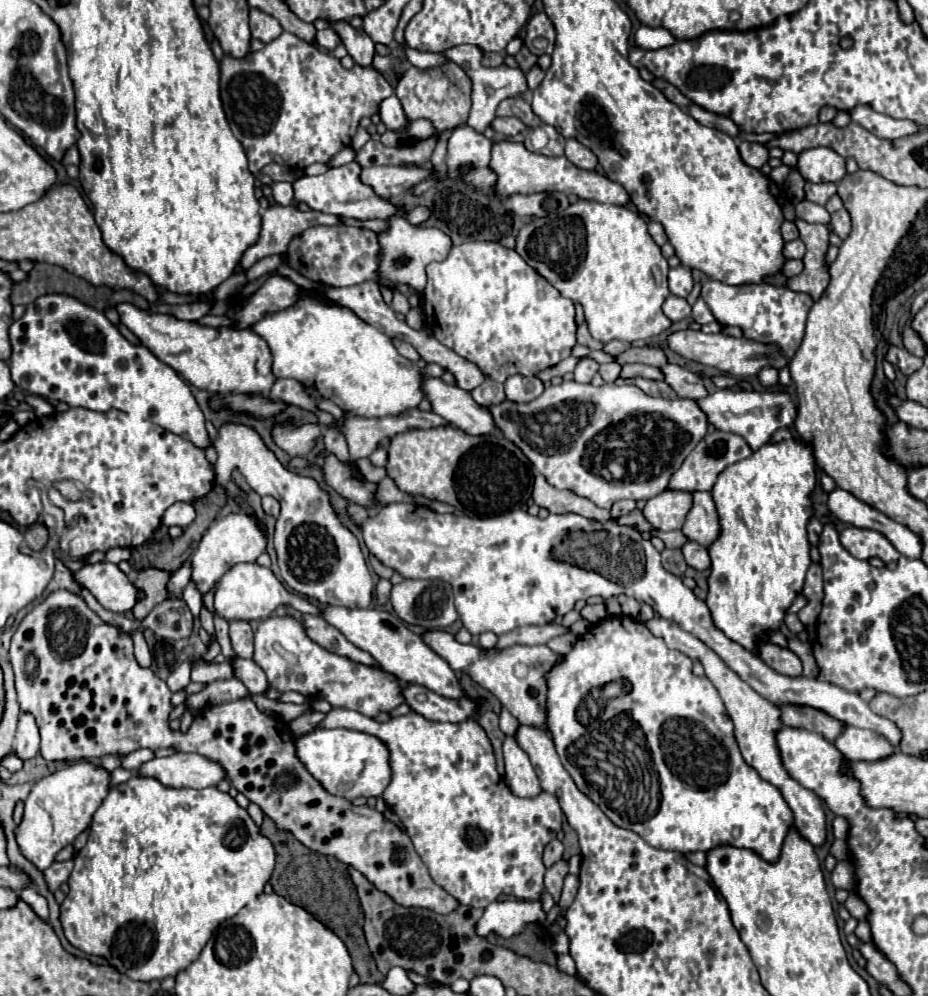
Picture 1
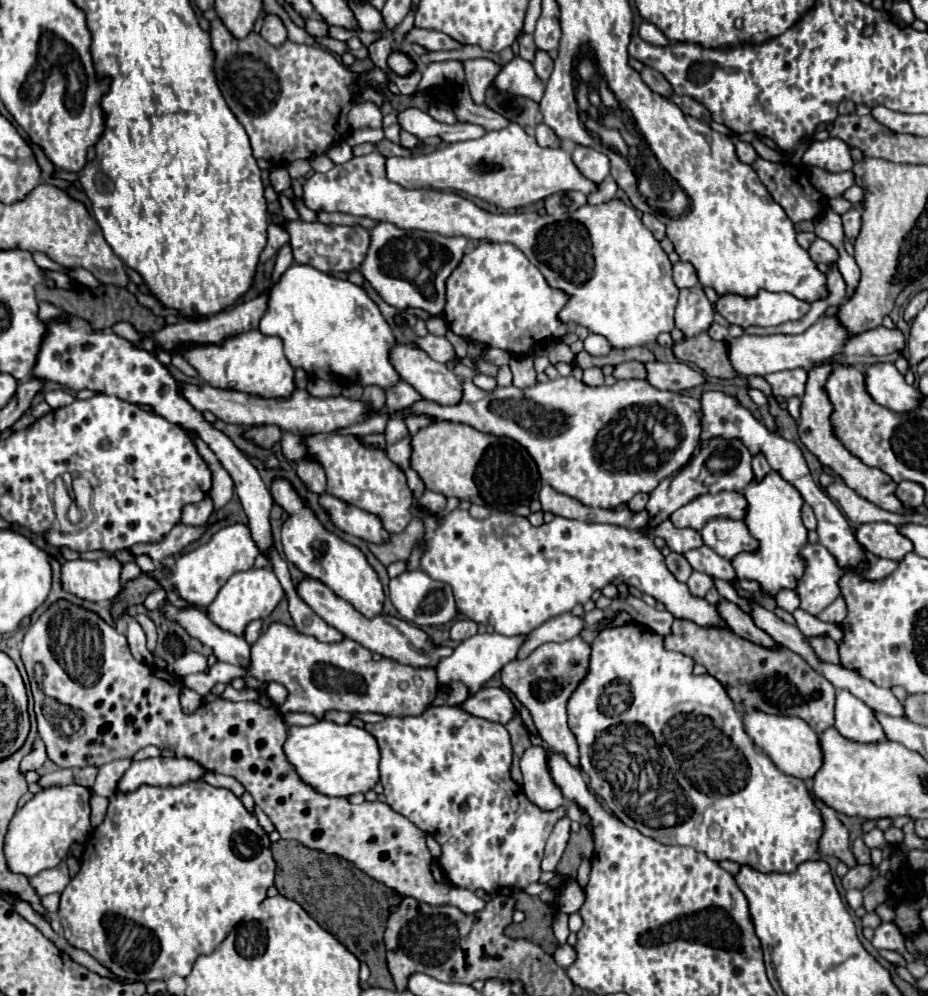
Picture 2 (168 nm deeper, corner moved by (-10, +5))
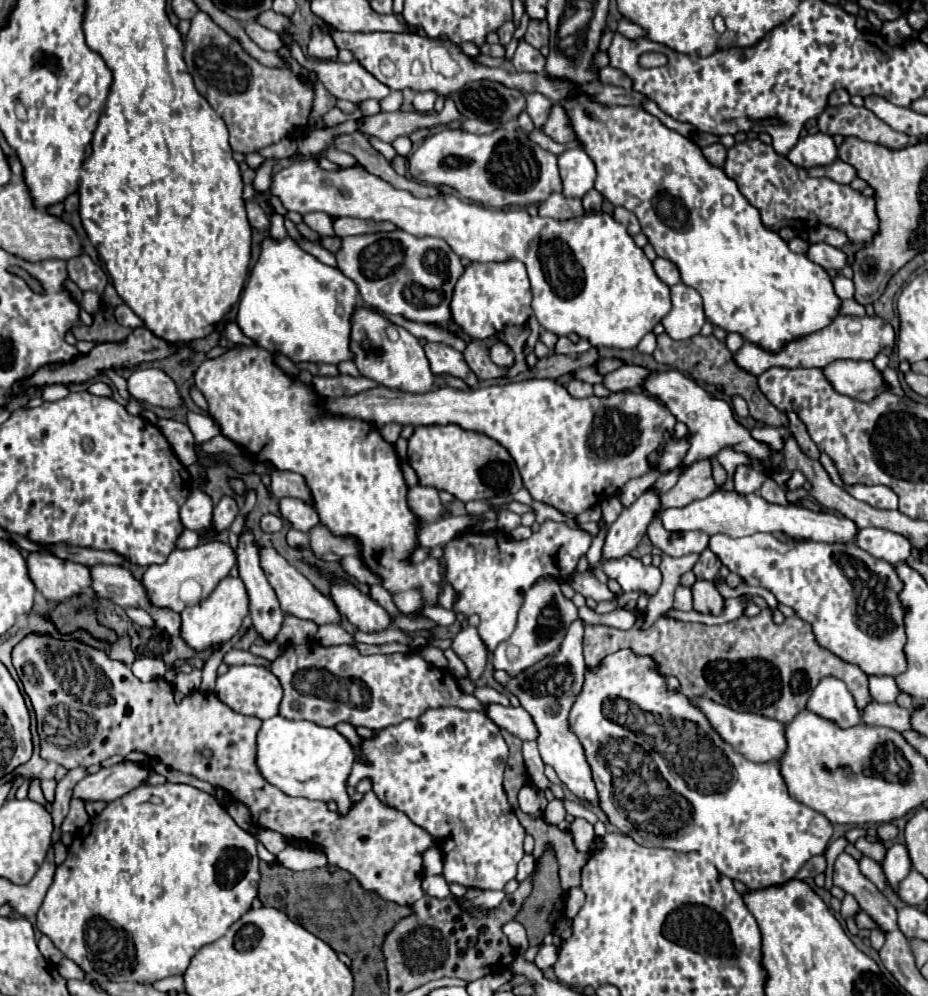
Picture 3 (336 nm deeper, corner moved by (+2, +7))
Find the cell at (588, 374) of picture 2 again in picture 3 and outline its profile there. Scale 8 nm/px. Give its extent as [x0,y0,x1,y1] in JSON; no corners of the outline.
[567,378,593,398]

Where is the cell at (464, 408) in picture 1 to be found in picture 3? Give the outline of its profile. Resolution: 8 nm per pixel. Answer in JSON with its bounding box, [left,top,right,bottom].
[351,306,435,394]

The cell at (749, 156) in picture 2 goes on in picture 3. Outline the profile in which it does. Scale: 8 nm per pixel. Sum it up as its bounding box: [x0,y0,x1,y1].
[703,142,727,166]

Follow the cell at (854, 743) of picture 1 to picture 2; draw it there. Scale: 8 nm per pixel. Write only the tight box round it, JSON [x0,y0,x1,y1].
[835,690,885,742]

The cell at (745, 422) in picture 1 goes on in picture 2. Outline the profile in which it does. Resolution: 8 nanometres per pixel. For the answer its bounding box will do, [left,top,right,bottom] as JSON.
[753,454,771,482]

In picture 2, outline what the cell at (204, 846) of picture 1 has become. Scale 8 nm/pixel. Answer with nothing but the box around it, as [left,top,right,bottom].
[59,782,275,980]

